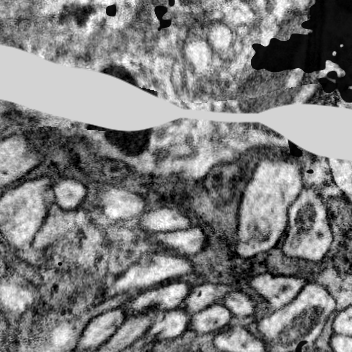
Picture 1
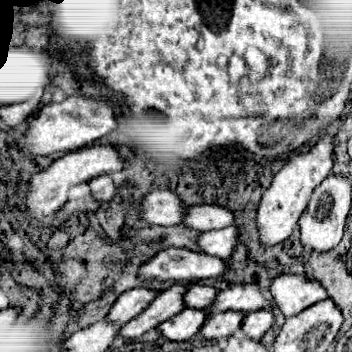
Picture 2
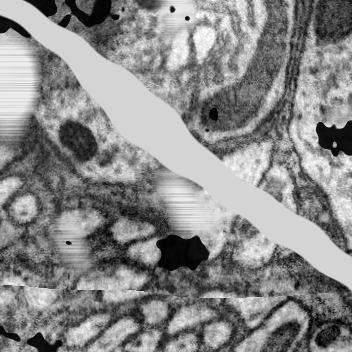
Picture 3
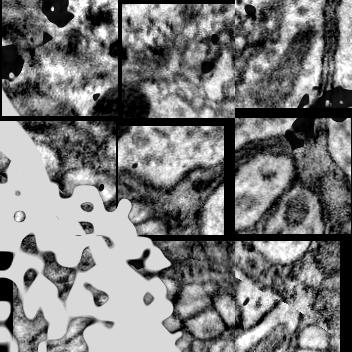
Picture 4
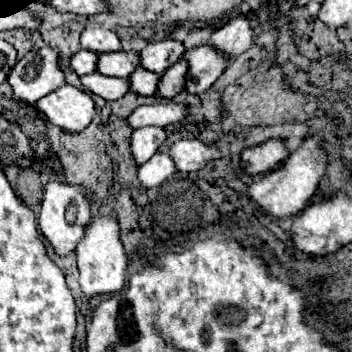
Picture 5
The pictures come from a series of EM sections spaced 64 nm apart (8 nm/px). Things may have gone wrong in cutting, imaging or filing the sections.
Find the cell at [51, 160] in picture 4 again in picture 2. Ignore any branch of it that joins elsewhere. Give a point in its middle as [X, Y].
[103, 190]

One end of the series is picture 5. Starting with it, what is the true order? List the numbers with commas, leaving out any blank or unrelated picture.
5, 2, 3, 1, 4

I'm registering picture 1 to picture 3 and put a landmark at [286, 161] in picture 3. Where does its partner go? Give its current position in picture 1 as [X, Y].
[323, 175]

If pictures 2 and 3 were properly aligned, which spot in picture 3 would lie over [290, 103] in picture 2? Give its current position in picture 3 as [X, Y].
[234, 78]

